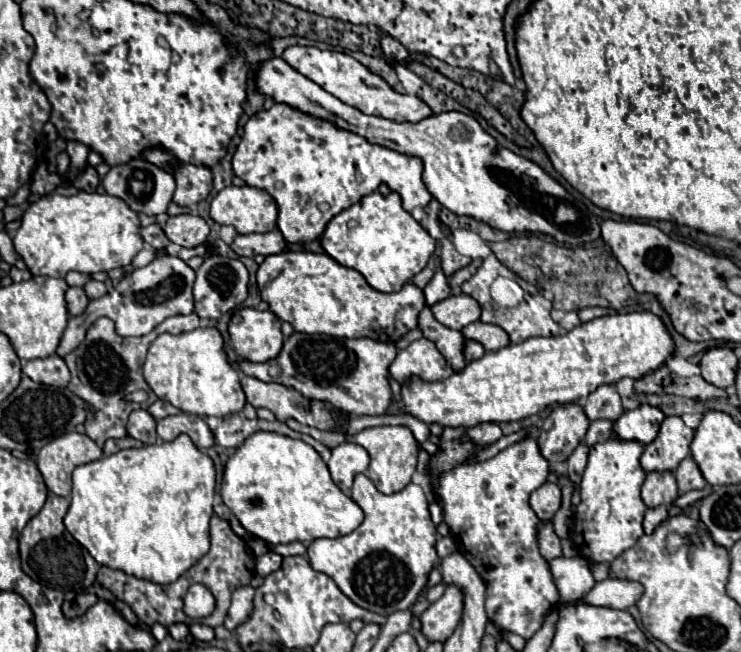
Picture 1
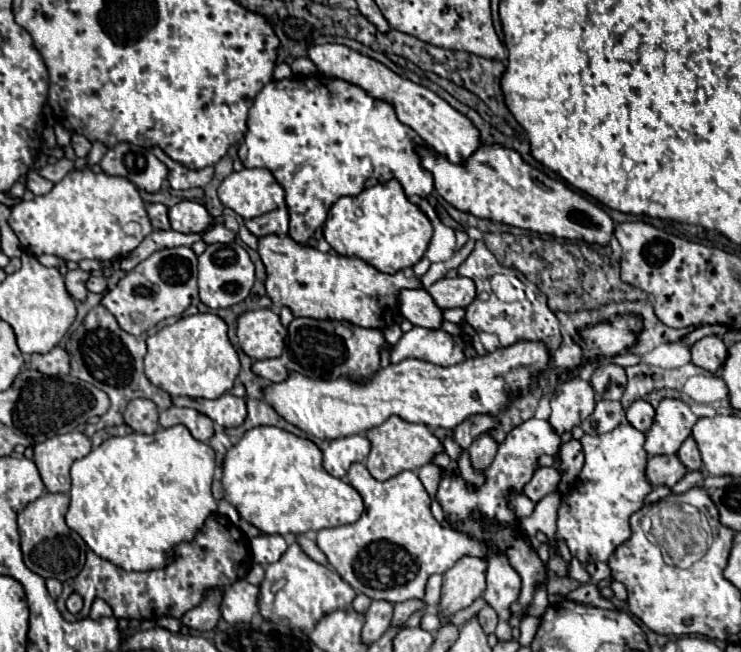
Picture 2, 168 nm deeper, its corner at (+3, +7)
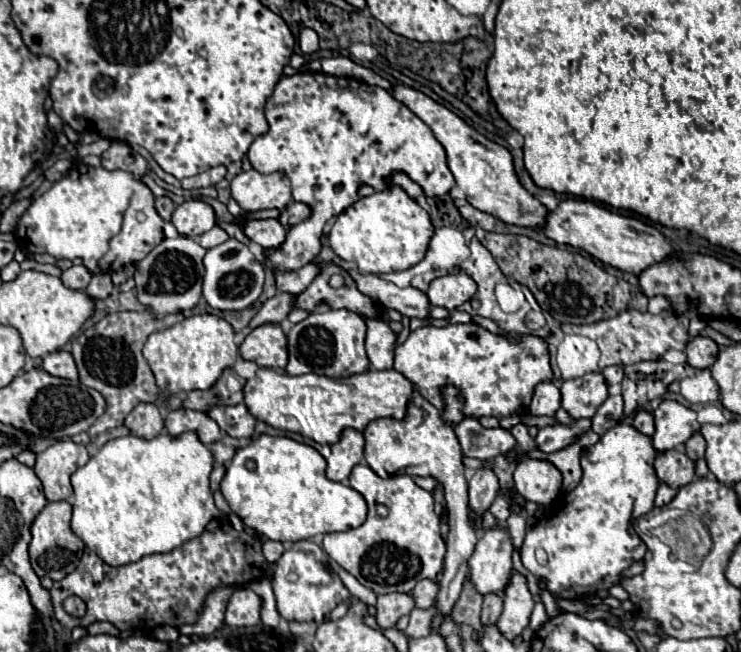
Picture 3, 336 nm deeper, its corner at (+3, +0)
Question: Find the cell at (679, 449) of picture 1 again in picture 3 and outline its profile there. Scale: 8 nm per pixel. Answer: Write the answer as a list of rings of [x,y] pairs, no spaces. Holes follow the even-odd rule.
[[[671,399],[661,401],[653,417],[655,417],[653,445],[659,453],[667,449],[683,447],[683,443],[701,427],[697,423],[697,413],[693,409]]]

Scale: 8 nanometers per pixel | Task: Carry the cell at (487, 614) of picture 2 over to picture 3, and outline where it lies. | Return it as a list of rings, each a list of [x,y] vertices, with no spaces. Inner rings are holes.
[[[489,593],[485,595],[485,601],[483,601],[483,611],[481,611],[481,623],[485,625],[493,625],[499,615],[503,611],[503,599],[497,595],[497,593]]]

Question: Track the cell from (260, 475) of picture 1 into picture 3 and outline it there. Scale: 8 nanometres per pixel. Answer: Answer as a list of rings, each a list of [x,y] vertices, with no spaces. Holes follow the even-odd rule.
[[[261,435],[251,445],[237,449],[223,481],[221,493],[227,499],[233,513],[237,513],[243,523],[267,539],[273,541],[301,541],[309,539],[319,533],[333,533],[333,531],[347,531],[359,527],[367,517],[367,503],[361,493],[355,489],[335,483],[325,475],[325,459],[323,455],[303,443],[297,443],[289,437],[269,437]]]

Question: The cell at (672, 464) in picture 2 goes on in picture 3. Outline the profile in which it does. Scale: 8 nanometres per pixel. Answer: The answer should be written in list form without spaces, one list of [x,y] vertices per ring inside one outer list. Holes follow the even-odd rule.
[[[669,449],[663,451],[655,457],[655,473],[659,481],[667,483],[673,489],[679,489],[693,481],[695,477],[695,465],[693,461],[685,455],[683,449]]]

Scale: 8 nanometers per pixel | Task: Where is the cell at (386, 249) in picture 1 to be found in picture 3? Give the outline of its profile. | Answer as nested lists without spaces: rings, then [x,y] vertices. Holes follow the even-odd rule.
[[[389,187],[389,191],[377,191],[345,209],[329,233],[329,243],[341,259],[353,261],[359,271],[383,275],[417,265],[425,257],[431,235],[429,213],[401,187]]]

